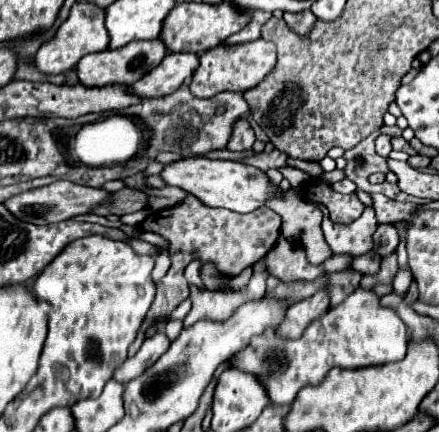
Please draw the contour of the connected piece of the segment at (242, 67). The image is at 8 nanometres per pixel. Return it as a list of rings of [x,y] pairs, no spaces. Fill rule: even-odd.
[[[258,39],[240,45],[218,45],[204,55],[200,55],[200,65],[192,75],[190,91],[196,97],[214,97],[222,91],[248,91],[258,85],[266,75],[270,75],[276,67],[276,49],[272,43]]]

